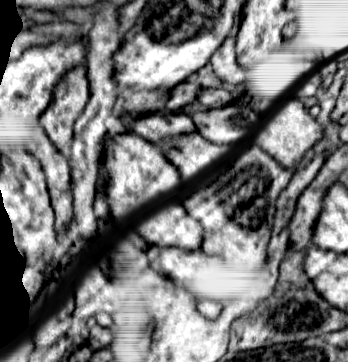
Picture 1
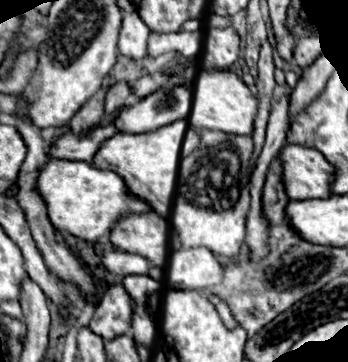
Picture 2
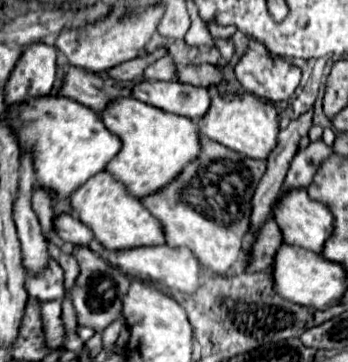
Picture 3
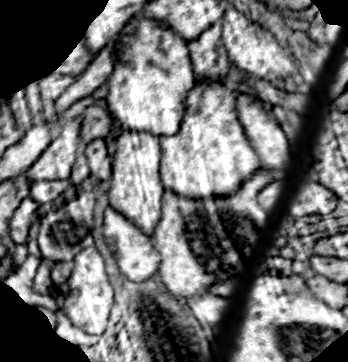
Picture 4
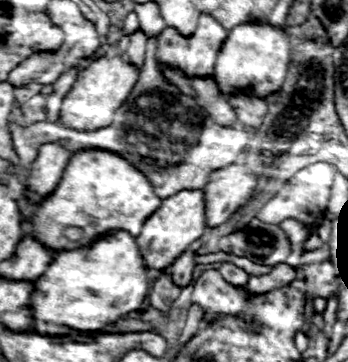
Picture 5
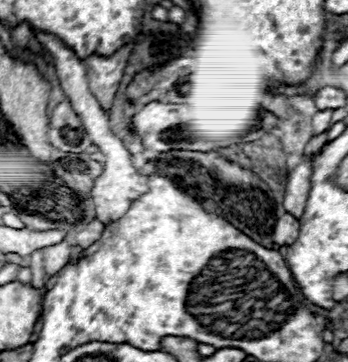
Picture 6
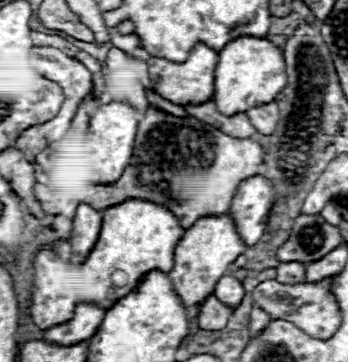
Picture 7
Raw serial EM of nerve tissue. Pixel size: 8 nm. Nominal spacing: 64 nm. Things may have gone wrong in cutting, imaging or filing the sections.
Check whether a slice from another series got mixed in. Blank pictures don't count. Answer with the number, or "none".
6

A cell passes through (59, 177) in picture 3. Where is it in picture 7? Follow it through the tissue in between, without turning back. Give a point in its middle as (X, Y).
(141, 331)

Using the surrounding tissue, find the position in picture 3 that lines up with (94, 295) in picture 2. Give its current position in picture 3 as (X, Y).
(39, 252)

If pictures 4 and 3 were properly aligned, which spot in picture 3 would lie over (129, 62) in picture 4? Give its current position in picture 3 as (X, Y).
(23, 139)

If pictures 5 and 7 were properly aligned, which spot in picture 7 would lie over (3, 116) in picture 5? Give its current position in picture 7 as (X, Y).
(30, 183)

